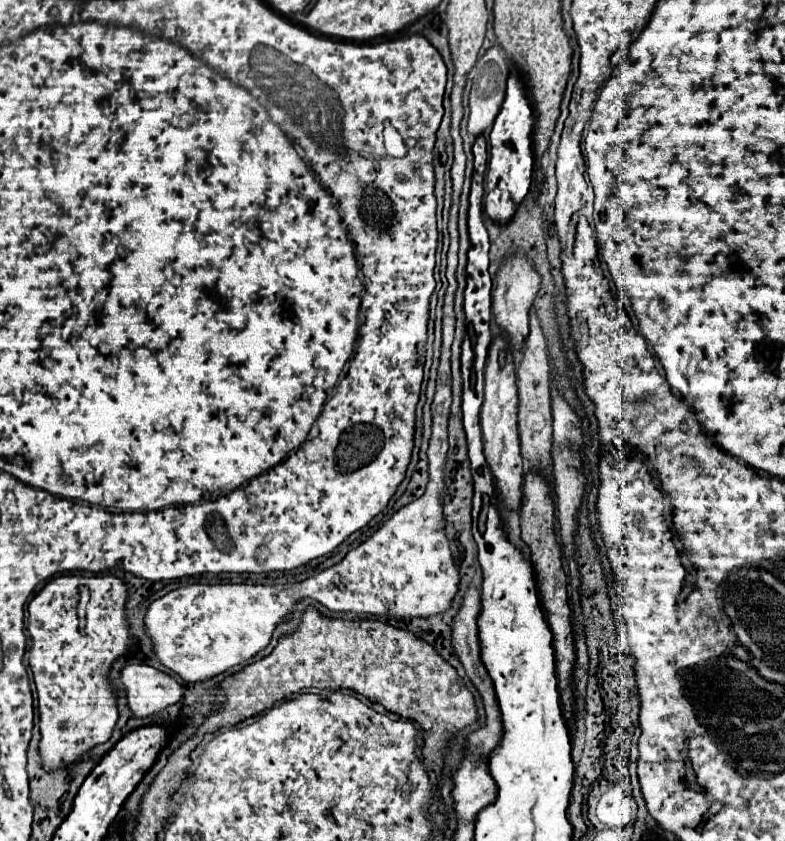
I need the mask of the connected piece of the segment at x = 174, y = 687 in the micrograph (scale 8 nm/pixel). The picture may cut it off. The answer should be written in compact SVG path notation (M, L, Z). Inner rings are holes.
M128 665L122 669L122 683L126 687L128 707L134 717L148 717L160 713L168 705L182 699L182 685L168 673L150 665Z

